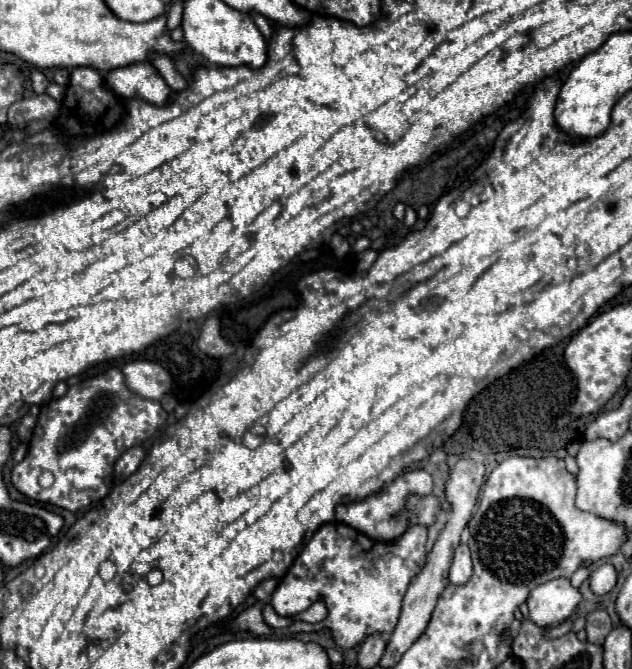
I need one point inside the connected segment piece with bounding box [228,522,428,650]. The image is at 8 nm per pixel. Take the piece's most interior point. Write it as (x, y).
(362, 581)

